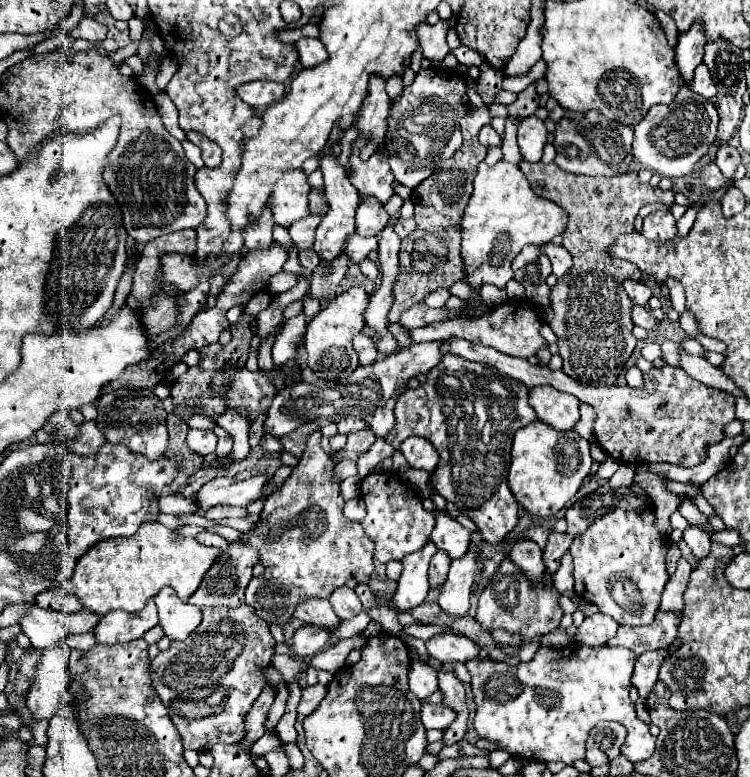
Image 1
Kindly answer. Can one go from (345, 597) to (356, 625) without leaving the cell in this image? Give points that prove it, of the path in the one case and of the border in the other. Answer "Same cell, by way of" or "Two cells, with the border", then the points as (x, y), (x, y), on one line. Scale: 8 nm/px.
Two cells, with the border (341, 620), (350, 620), (351, 618), (357, 616), (357, 614), (360, 614), (364, 609)

